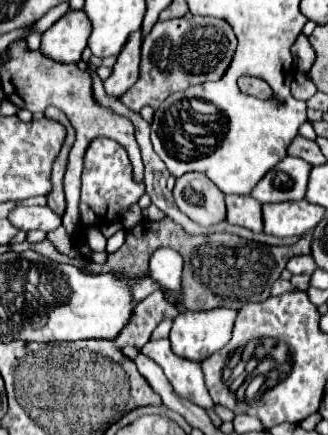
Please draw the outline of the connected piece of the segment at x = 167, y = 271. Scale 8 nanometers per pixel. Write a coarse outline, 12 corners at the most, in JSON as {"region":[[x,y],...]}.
{"region":[[158,248],[150,276],[166,290],[180,290],[182,256]]}

